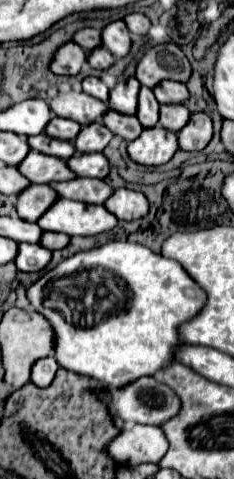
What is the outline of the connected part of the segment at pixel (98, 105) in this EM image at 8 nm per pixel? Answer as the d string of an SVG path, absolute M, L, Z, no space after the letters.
M67 92L59 94L49 102L49 108L59 118L69 118L79 122L81 126L93 124L101 120L101 116L109 110L105 102L99 102L83 92Z

